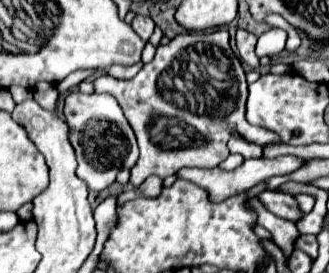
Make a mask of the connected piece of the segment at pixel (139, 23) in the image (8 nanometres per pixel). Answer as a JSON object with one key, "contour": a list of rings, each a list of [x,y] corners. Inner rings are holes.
{"contour":[[[135,16],[131,22],[131,28],[141,36],[141,40],[147,42],[155,30],[155,22],[149,16]]]}

